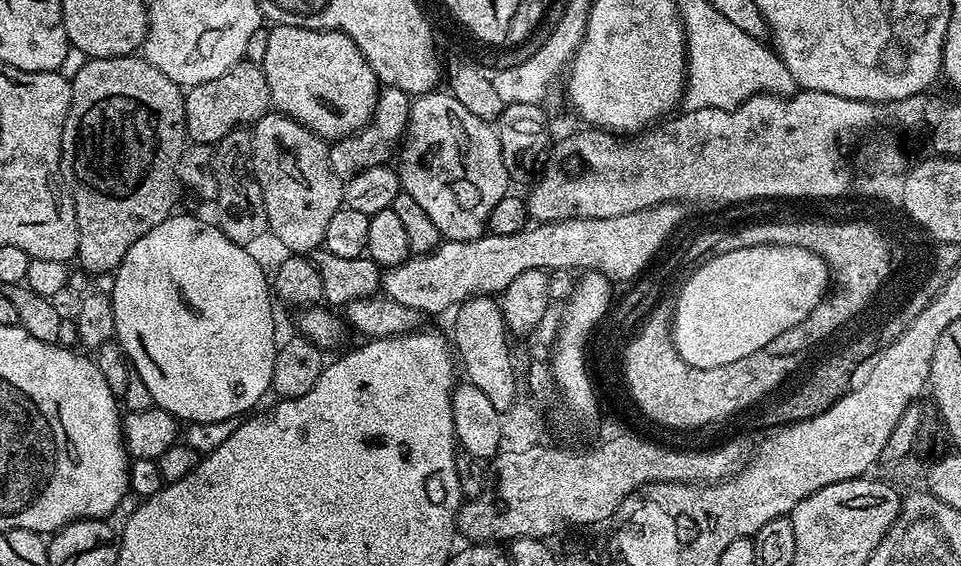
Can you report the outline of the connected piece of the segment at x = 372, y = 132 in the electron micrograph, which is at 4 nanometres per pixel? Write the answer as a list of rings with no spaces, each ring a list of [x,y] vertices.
[[[387,86],[381,87],[376,97],[376,108],[372,111],[372,118],[367,126],[352,136],[335,141],[329,147],[328,161],[334,174],[338,174],[341,180],[346,181],[362,170],[370,170],[370,166],[388,164],[397,155],[401,141],[405,137],[409,105],[410,98],[402,90]]]

